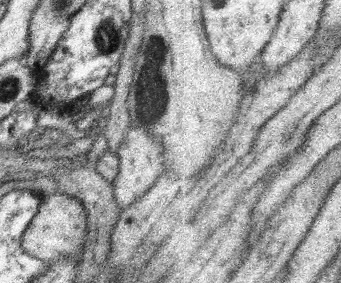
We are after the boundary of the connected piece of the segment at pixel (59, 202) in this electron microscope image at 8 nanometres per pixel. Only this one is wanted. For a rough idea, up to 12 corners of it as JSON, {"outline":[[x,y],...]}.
{"outline":[[44,195],[22,236],[45,263],[75,254],[86,241],[80,201]]}

